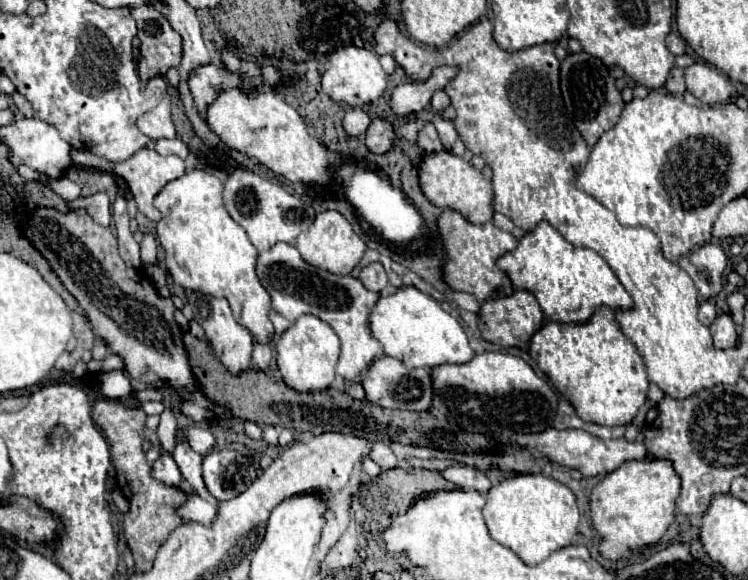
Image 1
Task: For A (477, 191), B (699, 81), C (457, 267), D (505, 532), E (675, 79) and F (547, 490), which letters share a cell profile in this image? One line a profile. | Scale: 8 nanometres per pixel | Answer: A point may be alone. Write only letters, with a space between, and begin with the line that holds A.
A
B
C
D F
E

